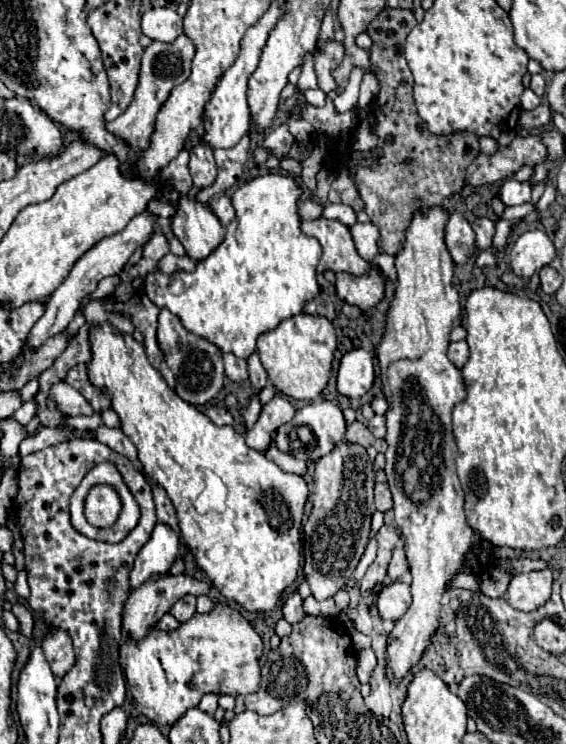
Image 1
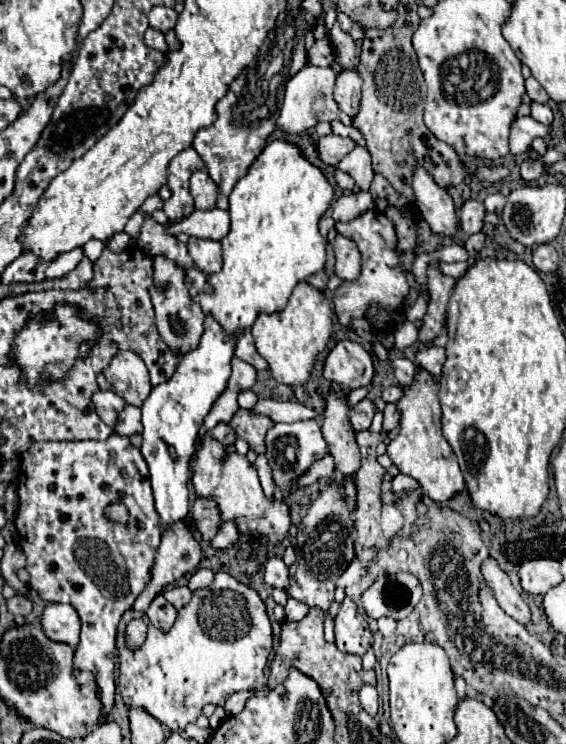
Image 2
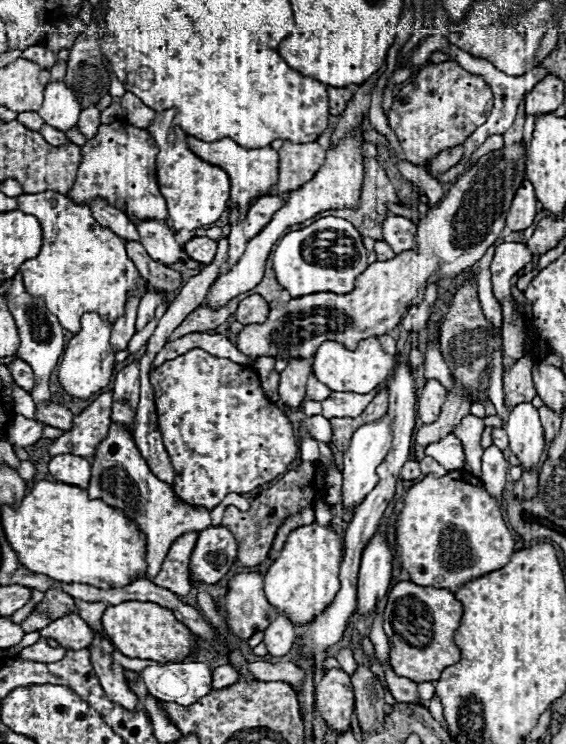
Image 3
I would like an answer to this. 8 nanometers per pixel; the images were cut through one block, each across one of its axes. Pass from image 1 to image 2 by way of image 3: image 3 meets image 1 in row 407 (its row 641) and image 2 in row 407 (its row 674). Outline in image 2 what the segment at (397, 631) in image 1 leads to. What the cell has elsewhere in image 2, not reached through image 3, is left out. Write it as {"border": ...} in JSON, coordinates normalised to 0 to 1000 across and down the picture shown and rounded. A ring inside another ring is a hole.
{"border":[[[739,497],[728,519],[714,524],[714,532],[703,540],[703,551],[710,554],[707,581],[686,597],[686,608],[682,608],[693,616],[693,621],[703,626],[703,632],[710,637],[735,642],[749,664],[760,667],[767,675],[788,675],[806,661],[816,661],[823,653],[809,618],[795,597],[788,594],[788,589],[781,586],[781,575],[777,575],[781,554],[774,535],[774,516],[756,500]]]}

